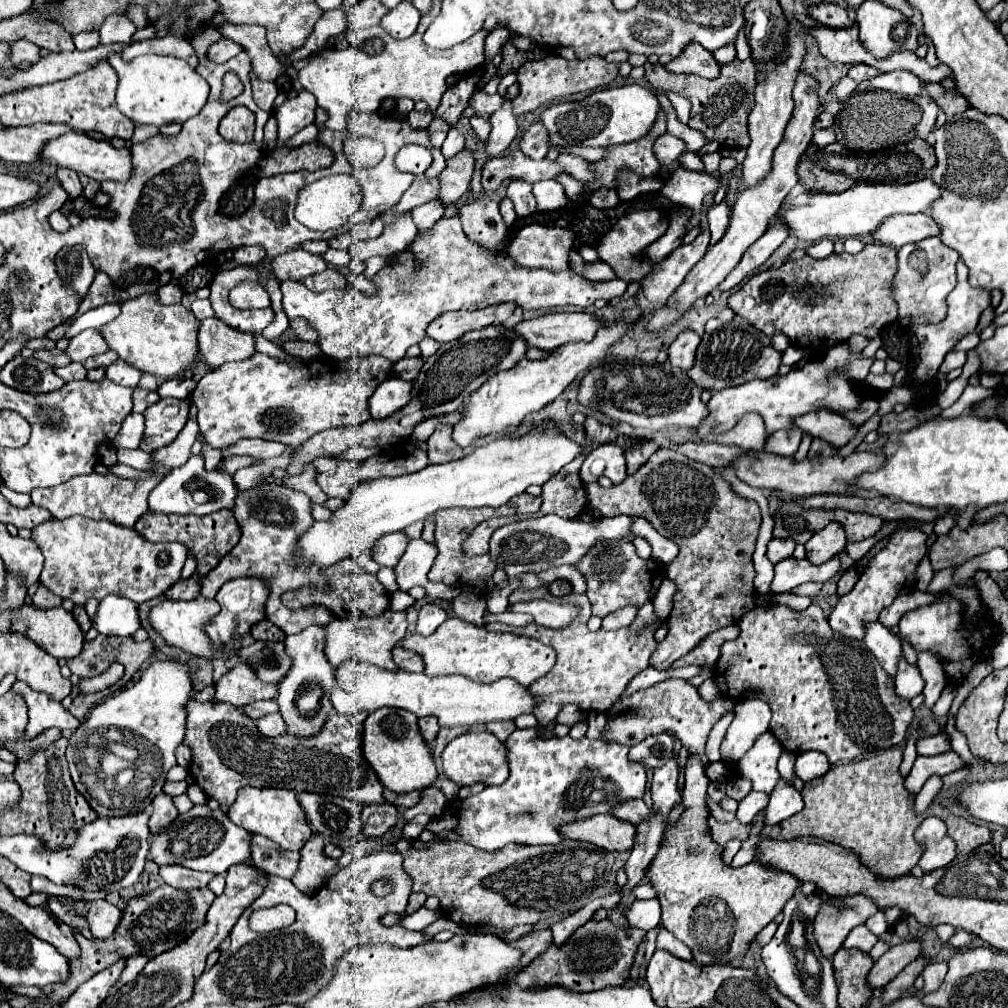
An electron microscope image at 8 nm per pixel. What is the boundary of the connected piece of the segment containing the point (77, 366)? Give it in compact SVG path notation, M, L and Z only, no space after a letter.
M69 363L69 365L65 365L65 367L55 369L55 373L57 373L61 379L65 379L65 381L81 381L81 379L85 379L87 369L85 369L81 363Z

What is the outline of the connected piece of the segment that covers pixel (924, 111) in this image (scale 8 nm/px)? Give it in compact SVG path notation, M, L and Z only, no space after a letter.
M855 91L841 107L835 117L837 141L851 151L881 151L915 137L927 139L931 133L939 107L929 95L919 95L915 99L895 97L887 91Z

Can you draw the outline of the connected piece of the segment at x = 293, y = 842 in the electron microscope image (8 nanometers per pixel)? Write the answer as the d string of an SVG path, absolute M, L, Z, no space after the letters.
M241 787L239 795L235 799L235 803L229 807L227 811L229 819L233 823L237 823L239 827L251 831L251 833L259 833L275 843L279 843L283 849L287 851L301 851L303 845L309 841L311 837L311 829L309 823L305 819L305 813L295 797L293 791L289 789L257 789L257 787Z

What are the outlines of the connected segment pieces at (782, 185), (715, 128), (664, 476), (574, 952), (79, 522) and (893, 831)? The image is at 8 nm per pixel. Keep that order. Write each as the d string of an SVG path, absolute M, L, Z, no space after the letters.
M799 69L797 79L795 79L795 87L793 87L793 99L795 99L793 117L791 117L791 121L789 121L789 125L785 129L785 137L783 137L781 145L775 149L773 169L755 187L745 189L743 193L739 193L739 197L737 197L737 201L735 201L735 205L731 209L731 223L729 223L727 233L689 271L689 277L685 277L685 285L681 285L681 289L677 289L677 293L673 295L673 301L669 301L669 305L663 305L661 309L655 309L653 317L645 325L645 329L651 335L655 335L657 331L673 325L685 311L689 311L695 305L697 299L705 299L709 293L713 293L717 289L717 285L733 271L733 267L739 263L743 253L765 233L765 229L769 227L769 223L775 217L777 209L785 201L787 193L797 185L797 173L795 173L797 171L797 163L799 163L799 157L803 155L803 151L807 149L807 145L809 145L809 141L813 137L813 123L815 123L817 107L819 107L817 87L819 87L817 79L811 77L805 69Z
M735 59L731 63L721 65L721 75L713 81L697 75L675 75L667 71L661 63L657 65L645 63L645 81L649 81L651 87L655 87L657 91L663 91L663 93L675 91L687 97L693 105L689 127L701 131L707 141L725 143L727 149L741 149L749 145L747 115L753 109L753 101L755 101L753 89L757 85L757 69L751 59L745 59L745 61Z
M659 449L651 455L651 459L641 465L641 469L633 475L627 475L623 483L613 485L609 489L603 489L597 481L585 485L589 507L597 509L603 517L615 517L615 515L637 515L645 517L663 537L675 541L679 547L679 555L667 565L667 577L677 583L679 593L675 595L675 605L671 615L667 617L667 637L657 645L651 667L665 671L669 669L677 659L687 655L707 633L737 623L747 611L755 607L755 569L753 569L753 549L755 539L761 525L761 511L755 501L747 501L739 497L729 483L725 483L709 465L691 461L685 455L679 455L671 449Z
M591 919L583 927L579 927L565 945L551 943L545 953L533 959L515 979L521 987L531 987L535 983L561 983L565 989L573 991L597 991L609 985L623 985L629 979L629 971L637 953L639 943L645 939L645 931L633 929L619 929L609 919L595 921Z
M85 517L41 523L31 531L29 539L43 553L41 583L55 595L71 599L75 605L85 605L89 597L103 599L109 593L135 603L159 597L179 581L187 559L187 547L181 543L147 543L135 529Z
M887 749L865 761L833 765L827 775L805 783L801 791L805 799L805 809L775 827L767 825L763 829L763 837L789 841L813 835L823 841L837 843L841 847L851 849L859 857L861 865L867 865L871 873L885 879L903 877L917 865L919 845L913 833L927 817L939 817L945 821L947 835L957 841L959 853L969 853L991 841L991 833L987 827L955 817L937 803L931 803L931 807L923 815L915 815L913 797L907 793L903 785L905 779L899 775L901 757L901 749Z

